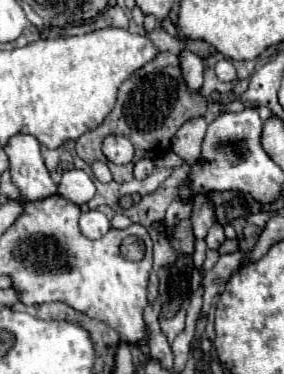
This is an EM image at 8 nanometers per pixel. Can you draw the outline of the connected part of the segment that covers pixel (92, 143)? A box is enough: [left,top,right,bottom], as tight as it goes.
[76,52,206,182]

